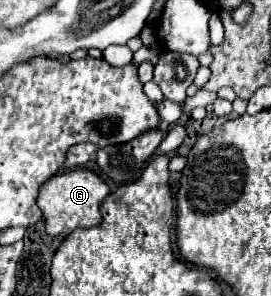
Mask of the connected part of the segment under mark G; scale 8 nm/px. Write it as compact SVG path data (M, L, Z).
M73 168L73 170L63 170L55 174L53 178L47 180L47 184L41 184L39 196L37 196L37 206L41 208L45 218L45 232L49 236L61 236L77 228L97 226L101 222L99 206L107 194L109 194L107 184L91 170Z

